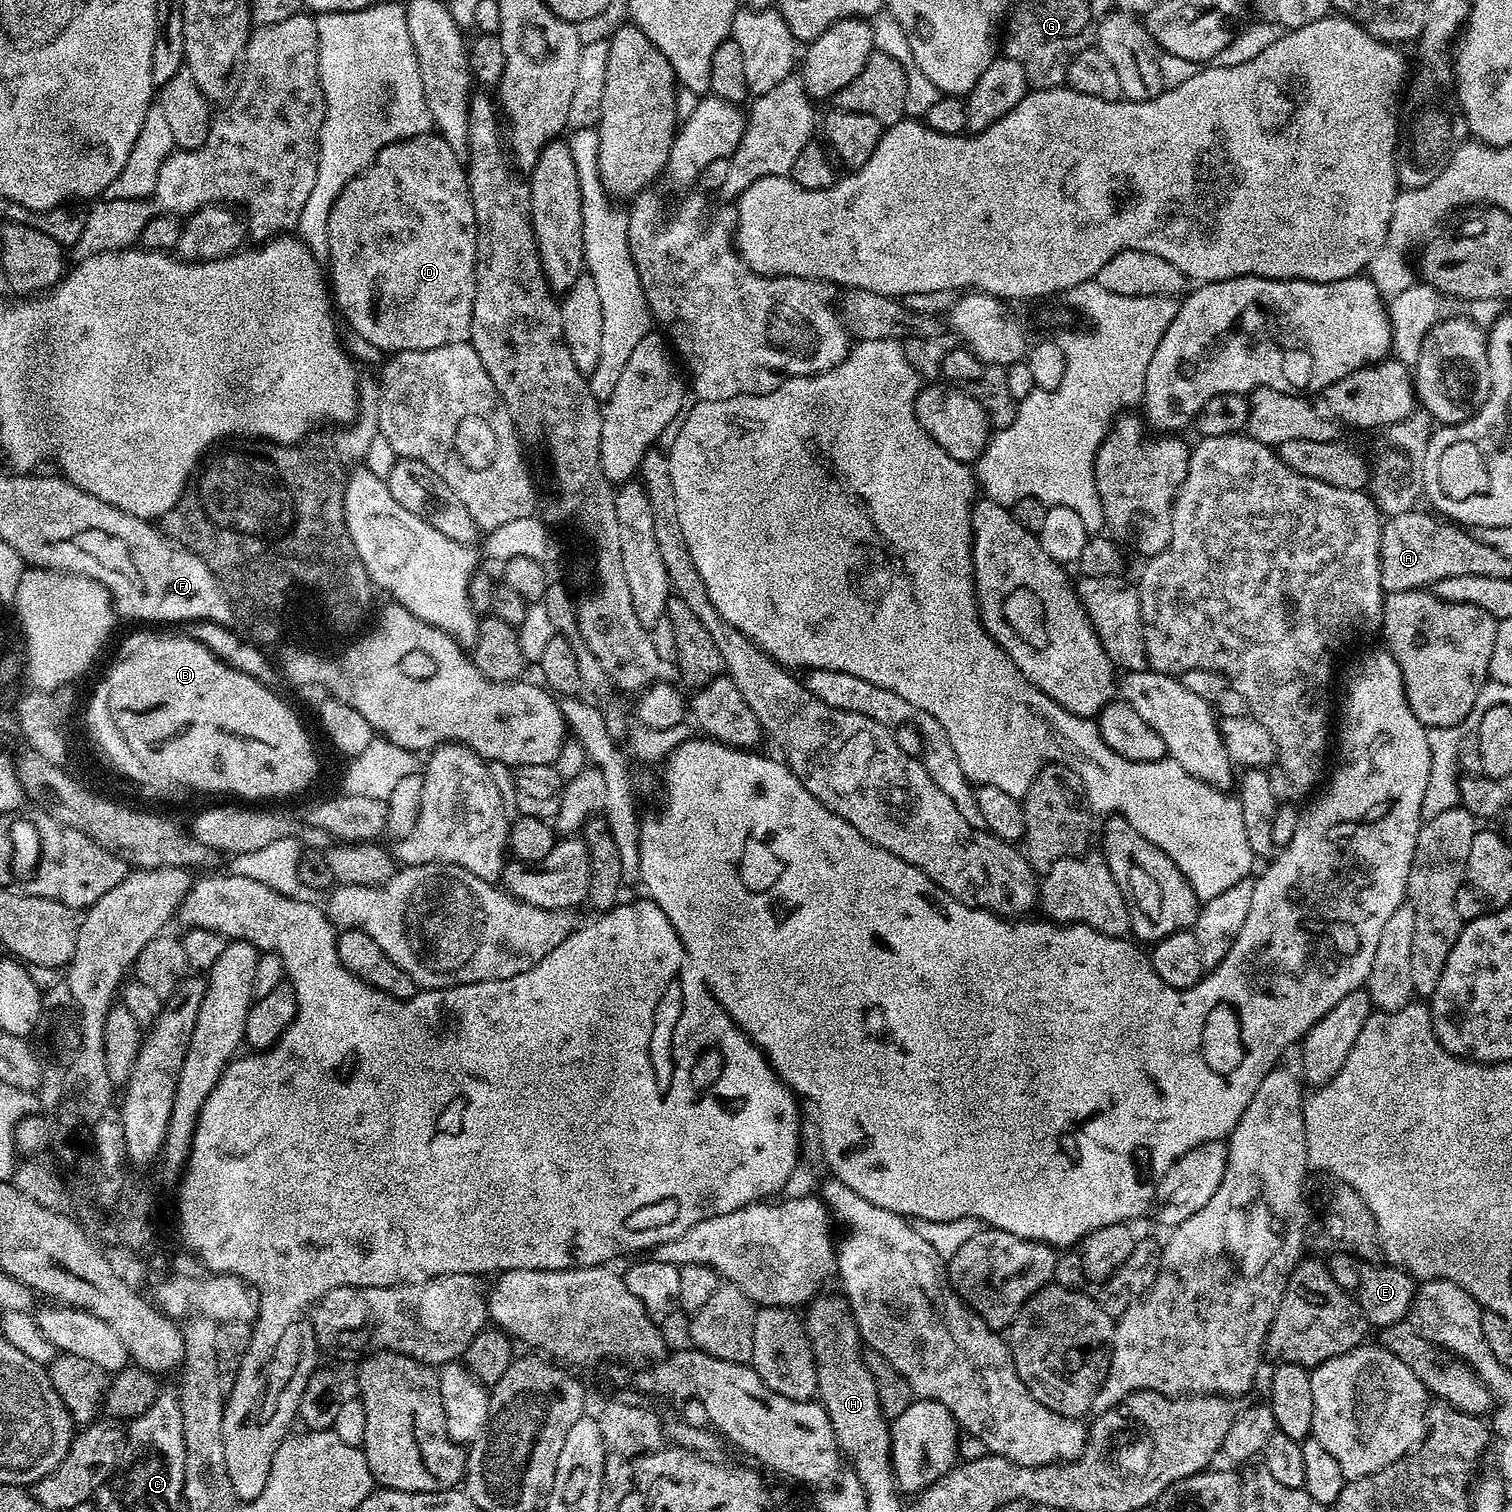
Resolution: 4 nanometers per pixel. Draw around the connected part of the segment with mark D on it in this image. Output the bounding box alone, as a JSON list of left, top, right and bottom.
[326,134,476,354]

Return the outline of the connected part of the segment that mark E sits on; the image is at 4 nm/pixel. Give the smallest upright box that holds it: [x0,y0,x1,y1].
[1326,1251,1417,1330]

